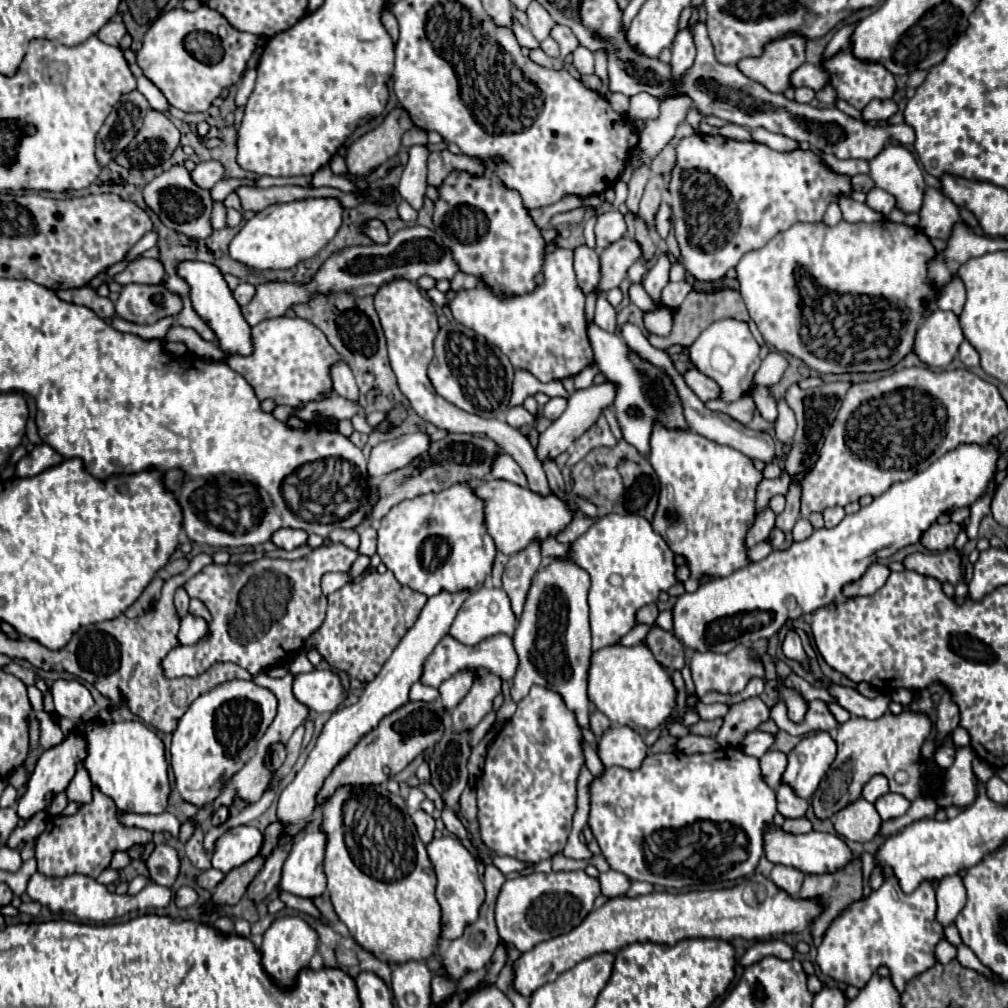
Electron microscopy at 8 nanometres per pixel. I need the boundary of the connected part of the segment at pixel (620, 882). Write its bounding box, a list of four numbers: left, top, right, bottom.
[600,870,630,898]

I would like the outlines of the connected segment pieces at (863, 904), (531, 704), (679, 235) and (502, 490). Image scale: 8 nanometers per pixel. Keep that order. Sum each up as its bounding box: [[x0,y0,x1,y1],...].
[[816,866,944,994],[474,686,584,862],[670,134,850,282],[474,478,574,556]]

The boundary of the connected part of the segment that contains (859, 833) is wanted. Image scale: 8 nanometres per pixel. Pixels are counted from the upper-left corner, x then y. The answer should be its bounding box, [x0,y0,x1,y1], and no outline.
[834,798,880,842]

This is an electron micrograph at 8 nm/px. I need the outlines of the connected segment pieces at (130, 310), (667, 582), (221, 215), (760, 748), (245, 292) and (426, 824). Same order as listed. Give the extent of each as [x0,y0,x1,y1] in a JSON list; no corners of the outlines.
[[116,284,182,324],[566,514,678,650],[210,202,226,228],[742,732,774,758],[234,282,256,306],[412,810,434,844]]

